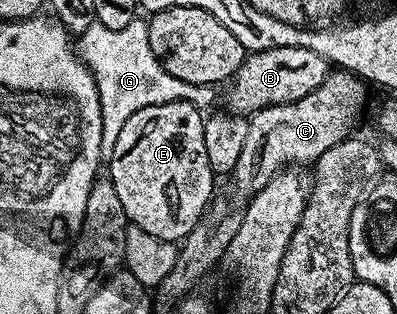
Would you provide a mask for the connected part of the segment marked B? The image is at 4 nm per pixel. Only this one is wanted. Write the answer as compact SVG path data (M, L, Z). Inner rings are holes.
M279 46L262 52L249 52L235 79L228 85L228 111L233 114L252 114L270 104L293 104L311 94L311 90L321 85L330 71L330 61L324 60L310 48Z

